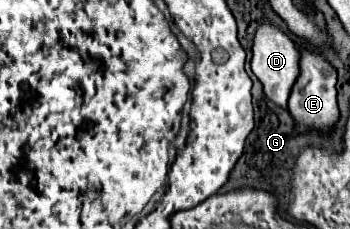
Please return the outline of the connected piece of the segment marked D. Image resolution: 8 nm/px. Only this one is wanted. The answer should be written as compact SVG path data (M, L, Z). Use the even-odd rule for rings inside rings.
M266 17L258 23L256 33L254 33L250 67L252 67L254 75L260 79L260 83L264 85L266 97L272 99L274 103L278 103L280 107L286 107L290 89L298 77L298 49L294 45L294 41Z

